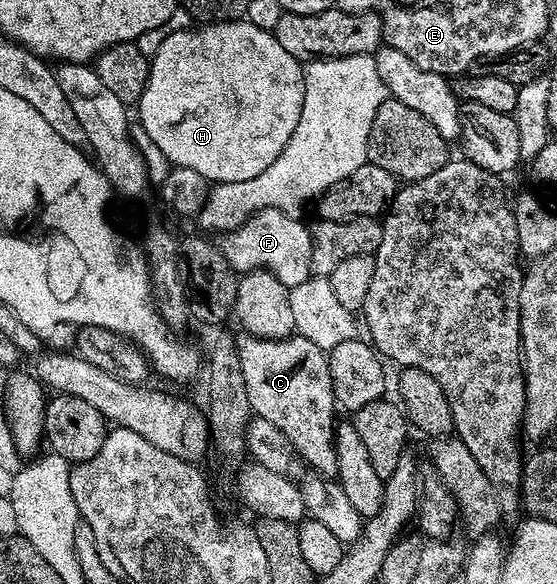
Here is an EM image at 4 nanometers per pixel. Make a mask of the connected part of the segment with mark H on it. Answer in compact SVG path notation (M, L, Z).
M246 20L212 22L200 25L198 28L178 30L167 34L161 45L150 55L147 83L137 103L137 109L139 109L137 122L147 133L147 141L155 144L157 148L161 148L161 152L165 152L167 161L172 167L189 168L200 179L208 178L208 183L211 184L253 180L253 176L261 176L261 172L265 172L265 168L269 168L269 164L273 164L273 160L277 160L277 156L281 156L285 144L289 144L289 140L297 128L297 120L301 116L301 104L303 103L303 71L304 67L301 63L293 56L289 56L289 52L285 52L285 48L281 48L281 44L277 44L272 31L257 28L257 24Z

